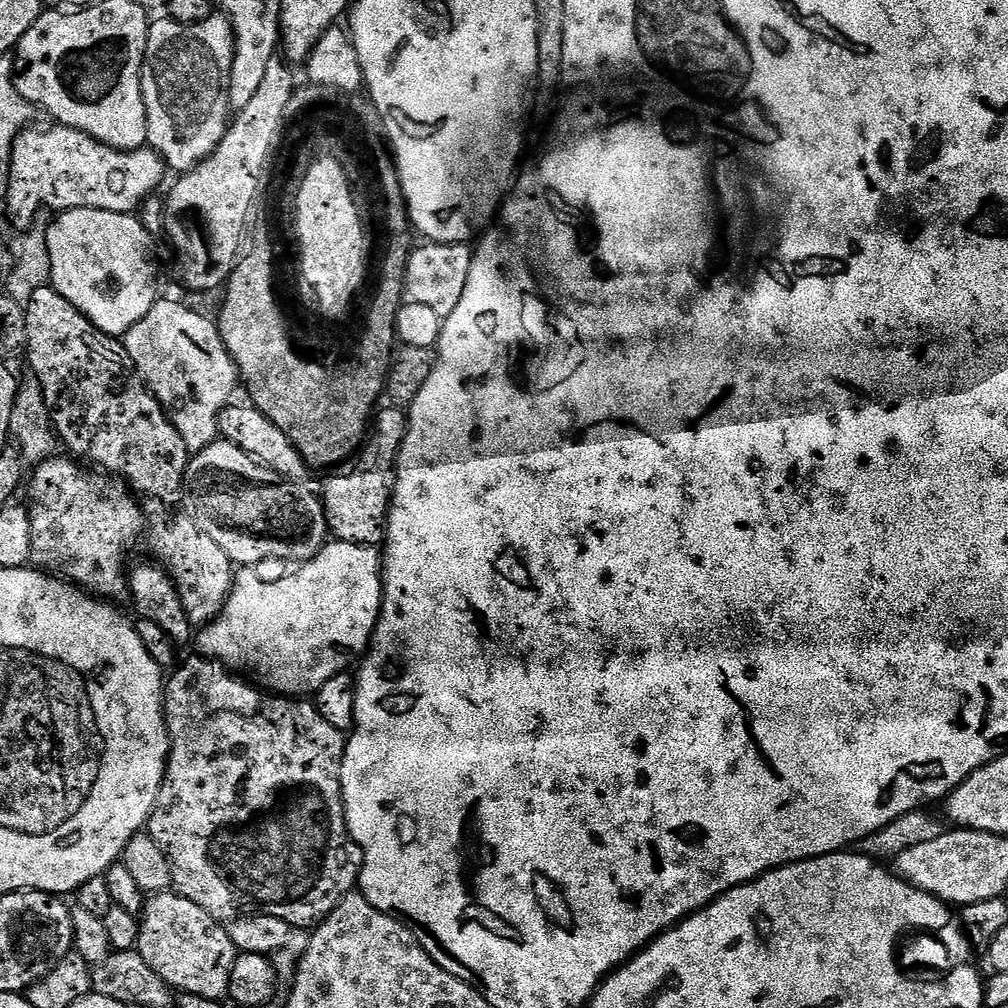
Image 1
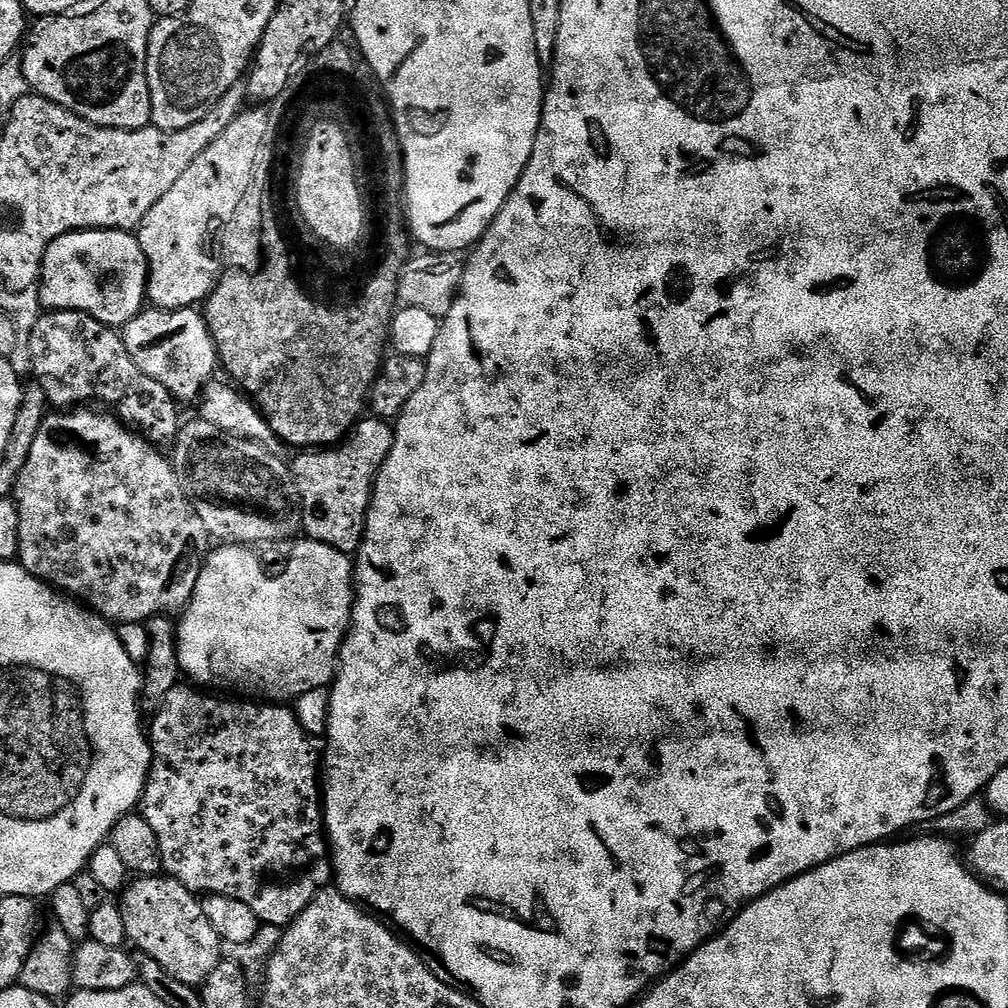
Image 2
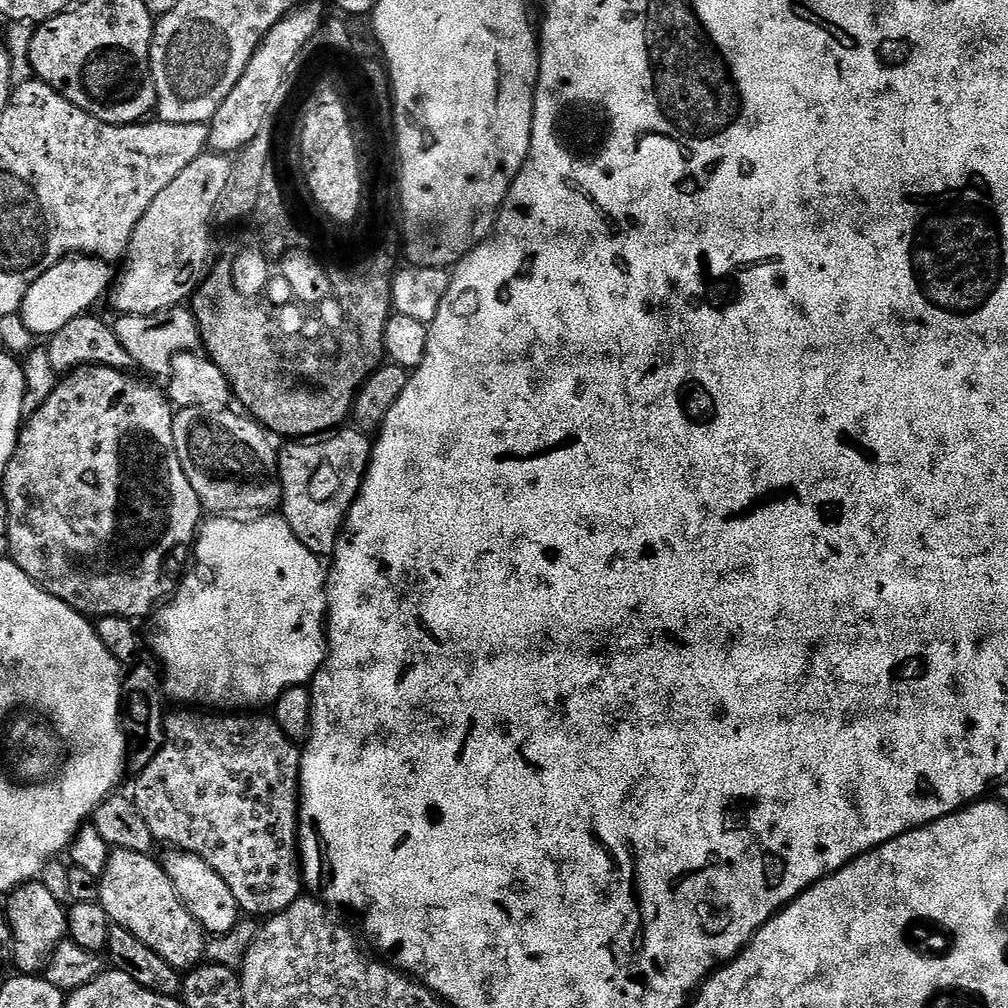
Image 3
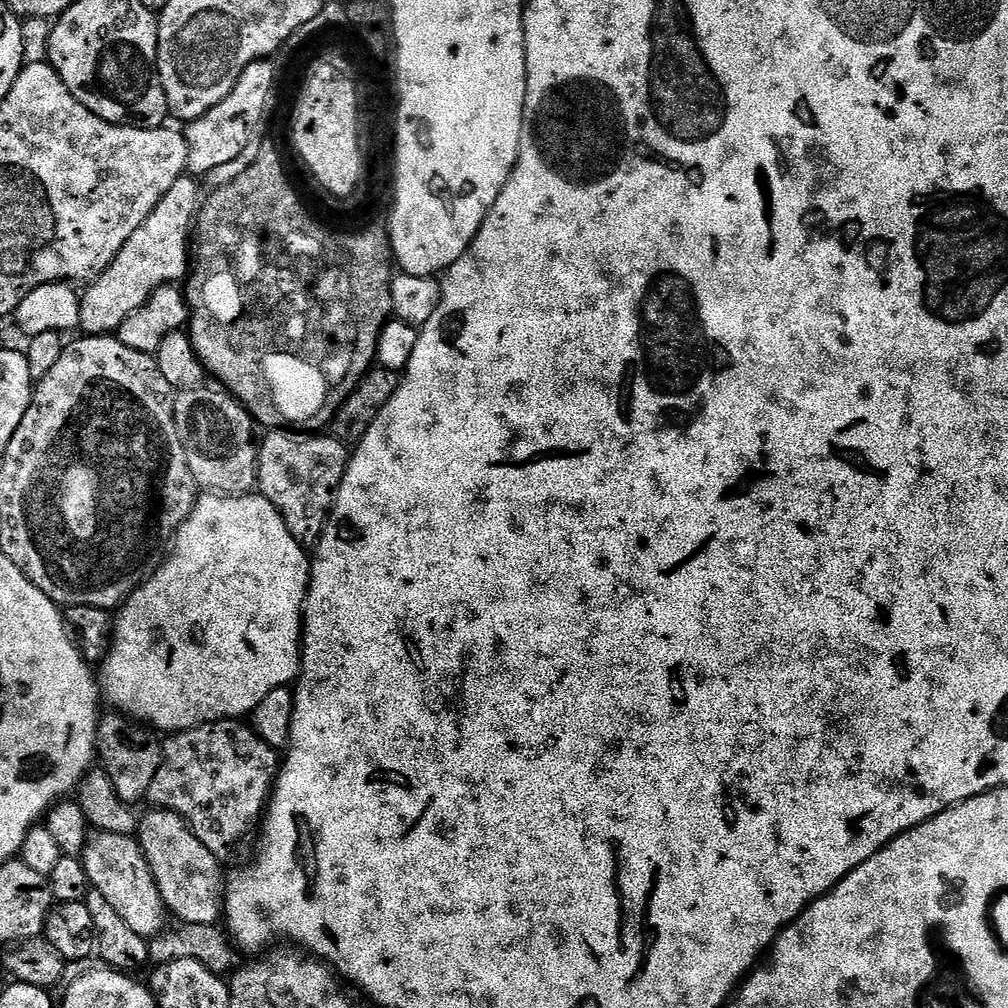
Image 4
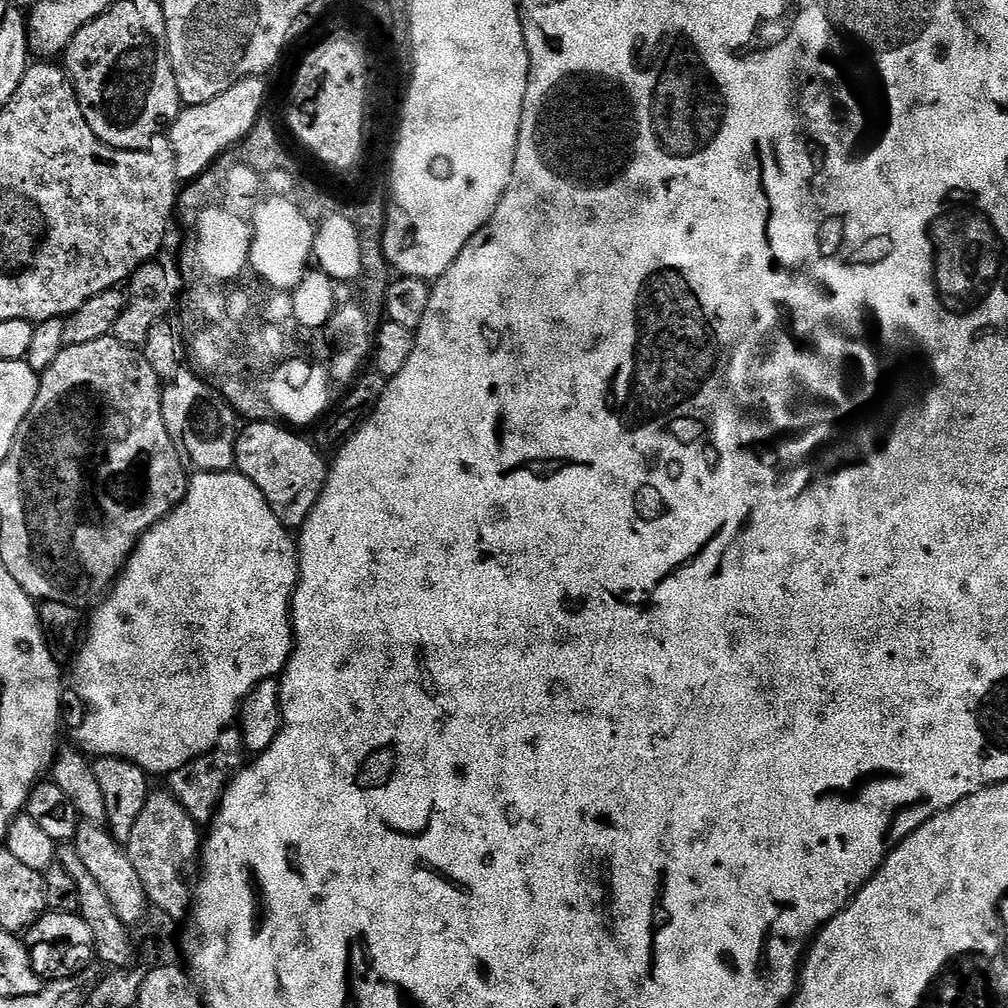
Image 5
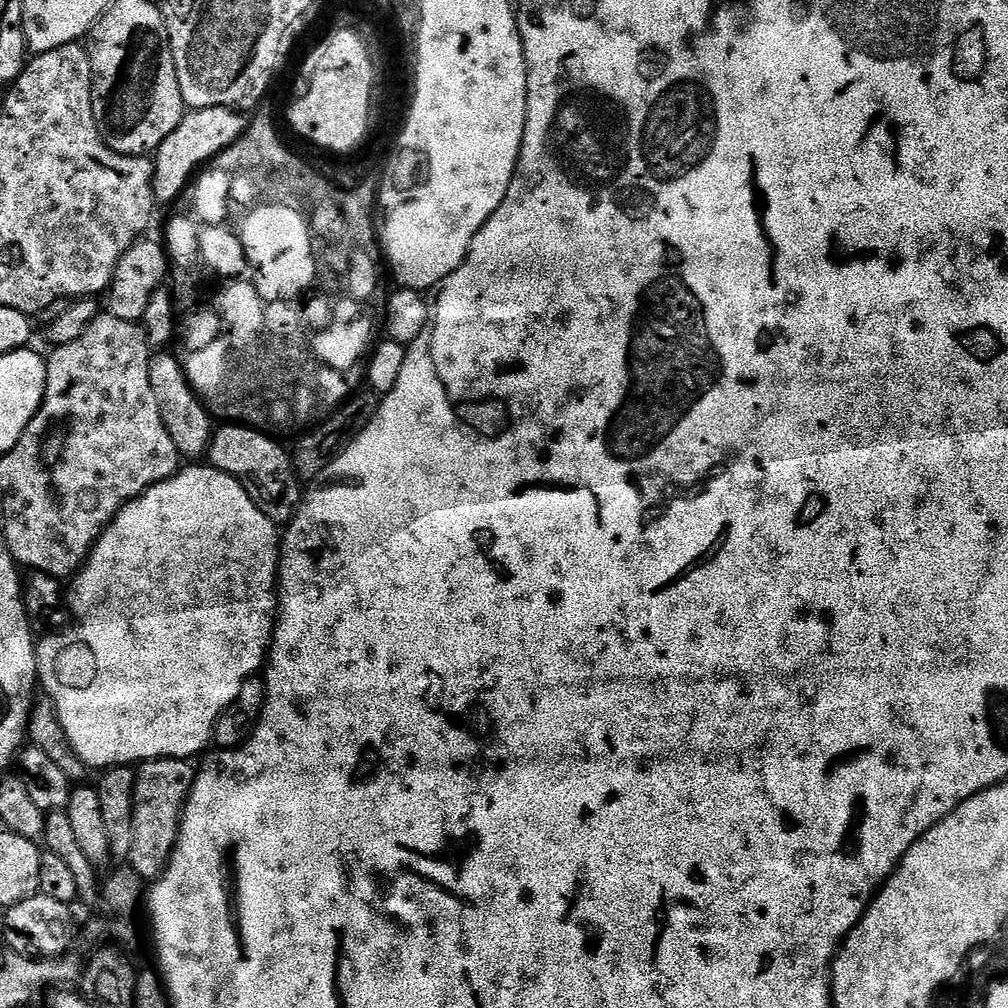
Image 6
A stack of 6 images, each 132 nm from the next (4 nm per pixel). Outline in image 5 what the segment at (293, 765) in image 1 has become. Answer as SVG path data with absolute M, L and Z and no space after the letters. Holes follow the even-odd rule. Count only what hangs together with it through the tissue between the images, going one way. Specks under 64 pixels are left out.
M225 730L204 752L173 769L167 777L169 784L167 784L167 787L172 795L176 797L176 801L196 819L197 825L204 826L215 816L228 783L232 781L232 777L241 768L245 767L245 764L246 753L244 744L240 741L239 733L234 730Z

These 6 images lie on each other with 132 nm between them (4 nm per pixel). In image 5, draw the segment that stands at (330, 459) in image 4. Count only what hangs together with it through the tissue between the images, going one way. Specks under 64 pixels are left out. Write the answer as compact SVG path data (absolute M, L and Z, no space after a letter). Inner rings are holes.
M252 422L244 427L239 429L236 438L235 471L260 491L284 528L299 530L314 510L324 484L328 481L329 465L325 457L311 439L303 440L295 436L295 431L279 423Z

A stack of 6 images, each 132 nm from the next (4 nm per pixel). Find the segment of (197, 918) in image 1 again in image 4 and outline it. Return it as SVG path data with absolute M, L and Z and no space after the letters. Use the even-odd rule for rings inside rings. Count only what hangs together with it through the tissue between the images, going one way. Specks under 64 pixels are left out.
M93 831L84 843L82 859L94 891L102 894L102 898L114 906L114 911L121 916L122 922L126 922L126 926L130 926L130 930L134 930L134 934L155 938L165 931L164 923L170 920L170 913L158 894L154 874L150 874L150 866L142 854L139 839Z

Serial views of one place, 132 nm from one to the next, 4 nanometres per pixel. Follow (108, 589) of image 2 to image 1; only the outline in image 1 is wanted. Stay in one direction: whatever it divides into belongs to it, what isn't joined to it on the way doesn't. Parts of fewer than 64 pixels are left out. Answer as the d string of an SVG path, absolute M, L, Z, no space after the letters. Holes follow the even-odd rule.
M53 458L35 465L28 492L32 495L32 504L27 505L30 518L30 550L31 563L39 571L50 576L59 576L85 592L105 601L120 602L129 595L128 577L124 563L128 560L128 551L140 540L144 532L144 516L136 505L137 497L133 495L127 484L104 474L91 476L75 459ZM181 518L157 534L156 556L160 567L176 583L182 606L192 625L203 626L212 623L220 615L228 595L232 593L234 565L228 557L228 552L222 550L218 542L210 542L210 538L206 538L206 534L202 534L202 530L198 530L192 520Z

